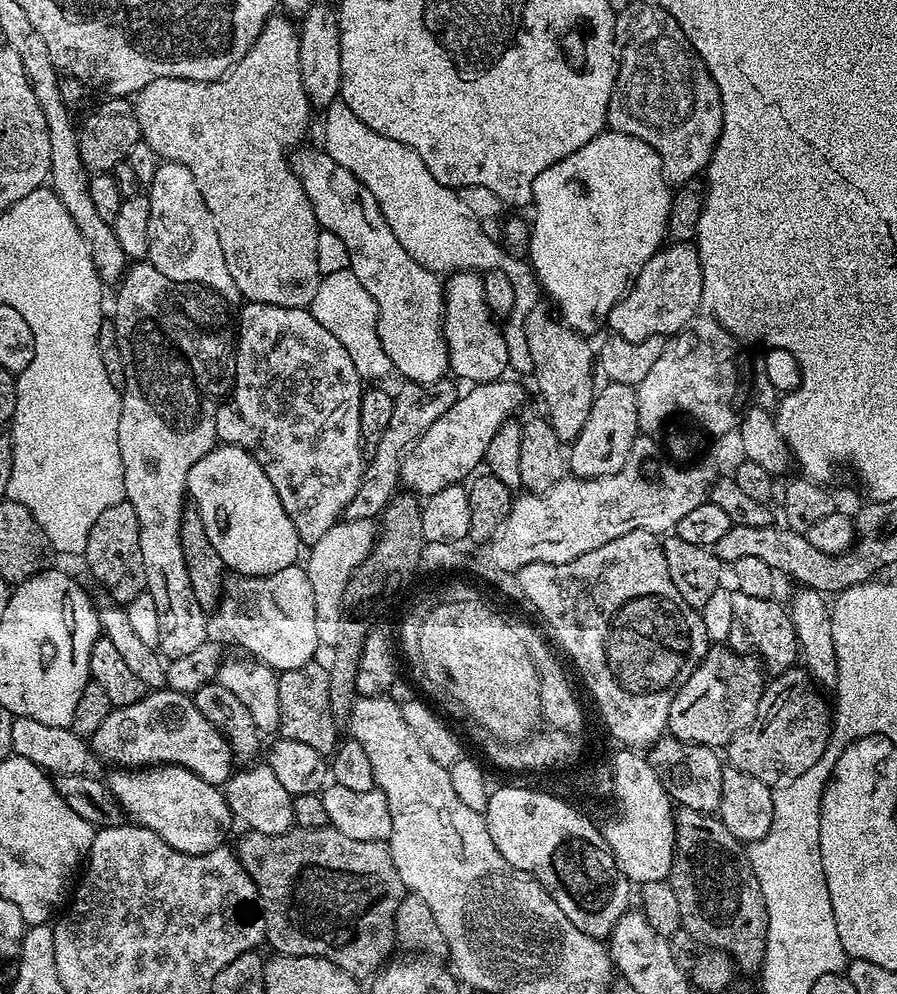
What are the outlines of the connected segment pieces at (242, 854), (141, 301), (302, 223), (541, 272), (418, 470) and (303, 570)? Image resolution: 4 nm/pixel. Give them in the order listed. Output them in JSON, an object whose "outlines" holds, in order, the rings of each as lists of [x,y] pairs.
{"outlines":[[[[293,826],[287,832],[277,836],[263,836],[261,833],[251,830],[244,832],[245,836],[237,844],[234,844],[234,851],[240,857],[242,866],[252,875],[252,881],[256,887],[258,907],[261,916],[264,917],[264,934],[267,947],[272,947],[273,953],[282,956],[321,956],[332,960],[334,966],[346,970],[351,976],[357,978],[371,977],[379,973],[380,969],[388,963],[393,955],[392,947],[397,947],[396,939],[396,911],[401,900],[406,895],[406,889],[398,870],[394,866],[394,858],[388,853],[387,843],[378,840],[359,840],[358,838],[346,838],[339,830],[331,826],[322,828],[301,828]]],[[[136,262],[125,271],[118,281],[120,293],[116,296],[116,345],[120,351],[120,359],[124,362],[124,387],[120,394],[120,417],[118,418],[118,450],[122,454],[122,470],[124,471],[124,499],[134,506],[134,514],[138,514],[140,523],[140,541],[142,542],[142,562],[146,566],[146,591],[154,598],[158,605],[158,642],[161,657],[173,660],[182,658],[182,654],[190,654],[198,650],[210,639],[208,632],[209,617],[198,606],[198,598],[194,598],[194,589],[190,586],[190,574],[186,568],[186,558],[182,554],[182,538],[180,537],[180,523],[182,514],[186,507],[186,497],[188,496],[188,475],[194,466],[206,453],[217,447],[216,438],[216,375],[220,368],[216,365],[216,360],[220,360],[224,355],[229,355],[230,340],[228,344],[228,308],[229,305],[217,292],[212,292],[208,288],[203,288],[201,284],[180,284],[177,280],[166,278],[166,274],[159,272],[153,264],[147,262]]],[[[273,14],[268,17],[264,29],[253,42],[251,50],[241,58],[235,66],[218,80],[183,80],[182,78],[158,78],[146,85],[141,92],[135,93],[136,117],[140,127],[140,135],[161,161],[181,164],[194,174],[204,199],[208,201],[208,209],[214,218],[214,226],[218,234],[218,242],[222,242],[222,255],[226,258],[226,266],[230,275],[238,285],[241,297],[254,304],[273,304],[283,308],[308,308],[314,302],[314,294],[318,294],[318,286],[322,279],[318,270],[318,234],[321,229],[316,223],[316,215],[310,206],[310,198],[306,198],[306,190],[301,177],[292,173],[288,165],[288,147],[296,144],[304,136],[308,128],[308,119],[314,110],[308,102],[308,95],[302,86],[302,70],[298,66],[298,46],[300,33],[297,25],[287,15]]],[[[611,130],[599,132],[593,140],[586,142],[586,146],[582,146],[578,150],[574,150],[574,154],[570,154],[566,158],[554,162],[554,166],[542,170],[542,174],[534,180],[532,204],[534,205],[534,209],[536,208],[536,224],[534,220],[534,223],[531,225],[532,237],[530,238],[527,259],[530,261],[536,273],[536,279],[541,289],[543,289],[547,295],[549,292],[549,294],[556,299],[556,304],[560,307],[561,312],[559,312],[559,315],[569,328],[575,328],[576,331],[581,334],[598,331],[600,324],[602,328],[608,312],[617,304],[622,295],[620,280],[628,282],[636,277],[642,270],[644,263],[647,262],[654,253],[659,252],[665,243],[672,195],[673,189],[670,187],[668,181],[664,179],[662,162],[658,158],[656,151],[646,142],[642,142],[630,134],[622,134],[621,132],[613,132]]],[[[508,379],[472,384],[465,396],[463,393],[434,426],[417,438],[400,461],[400,483],[405,489],[427,498],[446,486],[467,481],[479,469],[476,467],[481,467],[486,446],[524,400],[523,390]]],[[[299,563],[286,566],[286,570],[274,570],[274,574],[265,576],[233,575],[225,583],[224,596],[220,600],[218,617],[224,628],[244,648],[249,648],[251,655],[259,663],[275,668],[277,673],[294,670],[303,664],[313,663],[316,648],[321,647],[318,638],[318,622],[314,604],[314,586],[310,584],[307,567]]]]}

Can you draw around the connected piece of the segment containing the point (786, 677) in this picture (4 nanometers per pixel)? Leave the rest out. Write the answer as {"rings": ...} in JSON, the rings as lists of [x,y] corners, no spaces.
{"rings":[[[793,666],[785,672],[777,672],[764,685],[764,693],[758,702],[758,714],[751,728],[742,730],[726,746],[727,763],[731,767],[749,772],[769,786],[779,785],[798,778],[807,777],[808,772],[824,756],[830,740],[830,712],[824,709],[824,700],[819,696],[817,685],[803,667]]]}

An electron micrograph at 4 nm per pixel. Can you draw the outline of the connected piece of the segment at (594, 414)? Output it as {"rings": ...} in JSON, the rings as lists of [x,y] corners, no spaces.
{"rings":[[[609,380],[595,389],[586,426],[566,452],[568,472],[581,480],[613,476],[629,467],[632,452],[637,451],[636,438],[641,435],[638,422],[638,398],[631,384]]]}

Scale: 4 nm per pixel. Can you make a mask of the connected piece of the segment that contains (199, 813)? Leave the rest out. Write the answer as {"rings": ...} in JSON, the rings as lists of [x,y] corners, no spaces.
{"rings":[[[173,764],[145,766],[139,770],[116,770],[113,773],[112,777],[107,777],[106,783],[125,813],[135,823],[154,830],[154,834],[158,834],[170,846],[174,846],[174,850],[193,856],[209,852],[225,843],[224,835],[227,834],[228,827],[234,824],[234,817],[227,798],[217,785],[206,782],[198,778],[198,774]]]}

